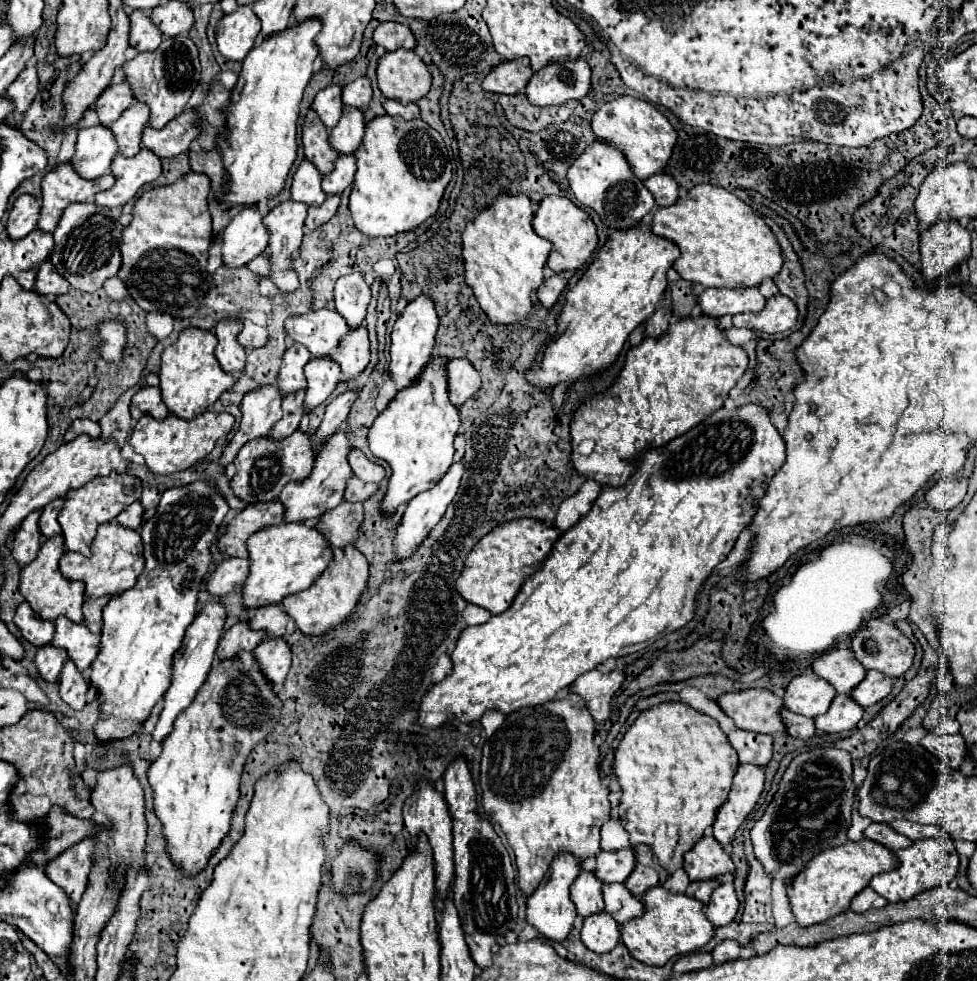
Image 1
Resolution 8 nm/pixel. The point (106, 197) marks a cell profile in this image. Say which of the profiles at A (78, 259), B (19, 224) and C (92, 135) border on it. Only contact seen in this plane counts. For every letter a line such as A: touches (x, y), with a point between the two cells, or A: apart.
A: touches (101, 206)
B: apart
C: touches (111, 163)

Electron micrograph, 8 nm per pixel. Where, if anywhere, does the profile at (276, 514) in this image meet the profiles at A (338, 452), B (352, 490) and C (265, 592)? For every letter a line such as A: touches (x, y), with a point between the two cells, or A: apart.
A: touches (283, 509)
B: apart
C: touches (256, 532)

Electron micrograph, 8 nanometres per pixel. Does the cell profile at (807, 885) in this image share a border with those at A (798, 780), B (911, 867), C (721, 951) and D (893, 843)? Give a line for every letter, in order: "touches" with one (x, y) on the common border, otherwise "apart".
A: touches (815, 856)
B: touches (883, 872)
C: apart
D: touches (879, 844)

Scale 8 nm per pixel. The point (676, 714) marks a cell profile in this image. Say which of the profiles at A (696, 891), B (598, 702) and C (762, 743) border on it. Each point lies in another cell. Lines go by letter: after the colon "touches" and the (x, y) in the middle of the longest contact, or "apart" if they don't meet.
A: touches (705, 881)
B: apart
C: touches (734, 749)

